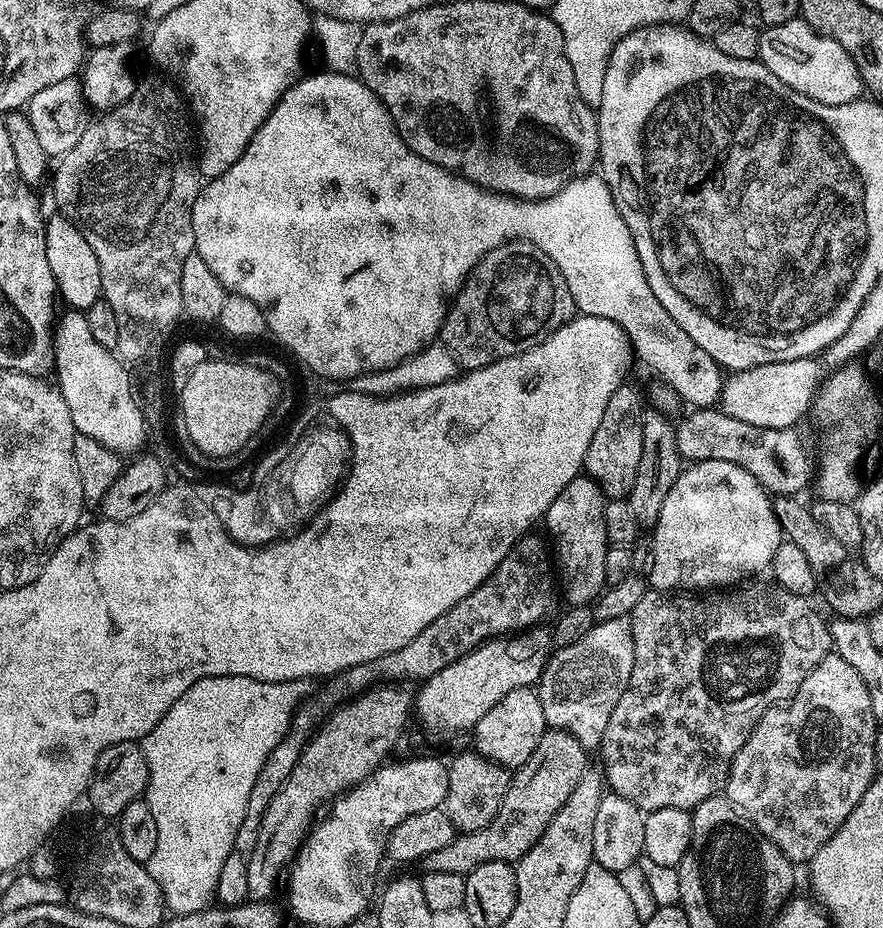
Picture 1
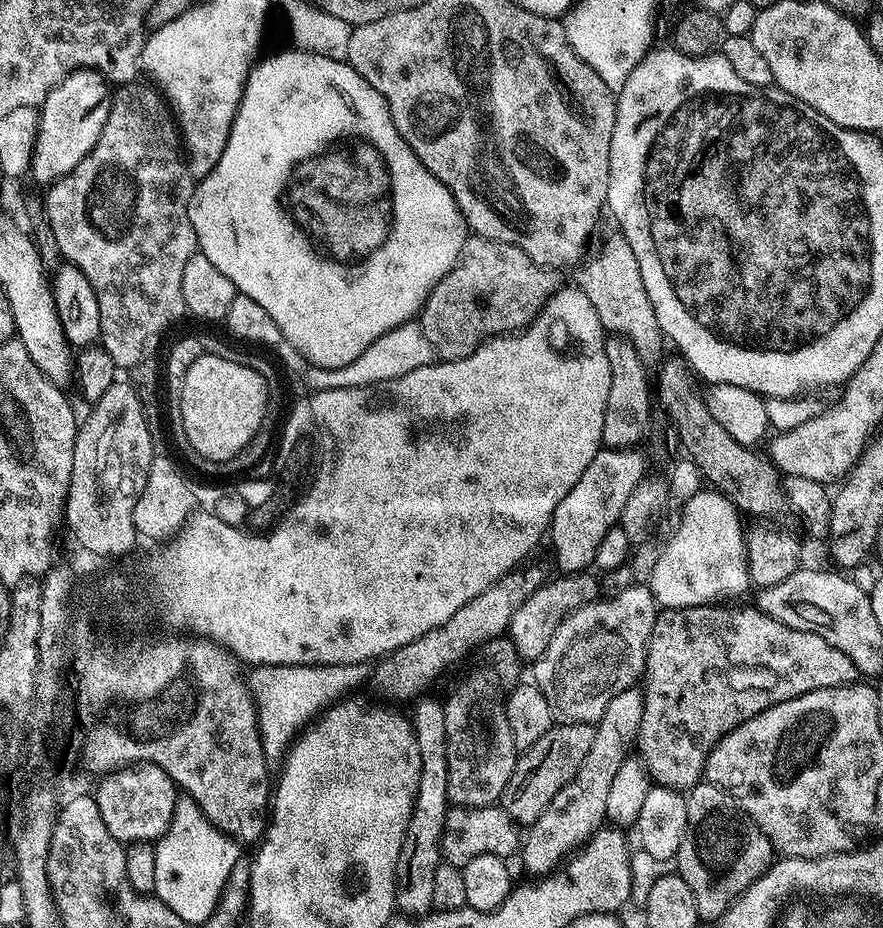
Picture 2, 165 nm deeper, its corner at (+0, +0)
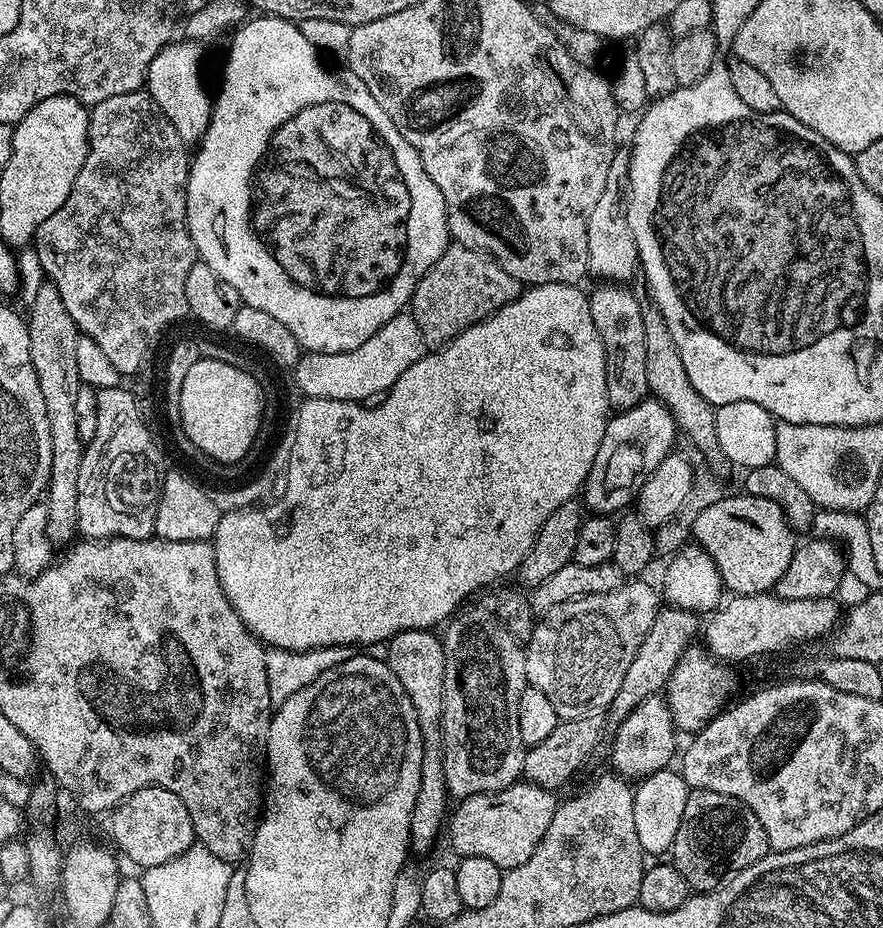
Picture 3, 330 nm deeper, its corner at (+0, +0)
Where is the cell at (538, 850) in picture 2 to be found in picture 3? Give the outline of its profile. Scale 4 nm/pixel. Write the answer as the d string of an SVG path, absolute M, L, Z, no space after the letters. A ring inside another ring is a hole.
M664 606L659 609L654 618L654 626L650 626L650 634L642 638L642 646L638 646L638 654L634 662L630 662L626 669L626 675L622 678L622 686L618 686L618 694L614 694L614 702L610 702L606 713L606 720L609 725L615 726L626 722L630 710L646 698L663 693L668 687L668 679L674 670L674 666L682 658L682 654L697 639L702 624L697 613L688 612L684 608L675 606Z

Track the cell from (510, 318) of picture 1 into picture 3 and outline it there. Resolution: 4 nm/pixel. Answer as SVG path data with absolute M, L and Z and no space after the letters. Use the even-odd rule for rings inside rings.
M452 242L418 282L410 301L410 311L418 322L418 330L422 330L425 345L443 348L471 324L482 322L502 306L514 302L521 291L520 281L506 274L490 253Z

